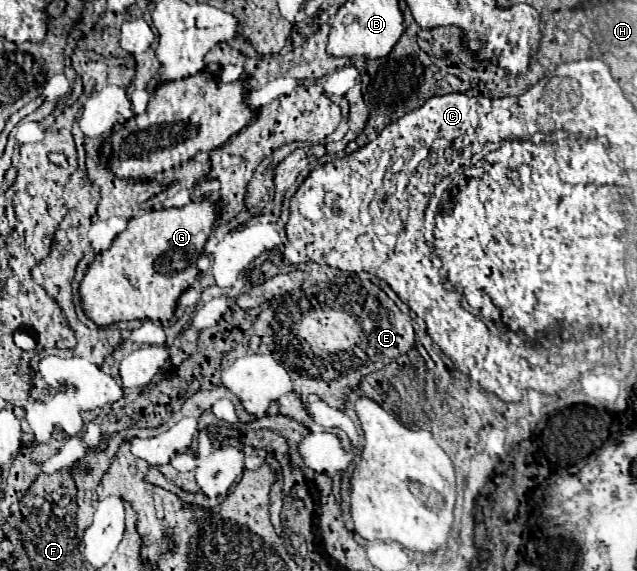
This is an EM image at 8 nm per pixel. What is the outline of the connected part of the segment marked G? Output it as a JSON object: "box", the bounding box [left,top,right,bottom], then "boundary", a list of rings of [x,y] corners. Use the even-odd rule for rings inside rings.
{"box":[82,199,218,327],"boundary":[[[208,199],[190,201],[184,207],[150,209],[128,221],[128,227],[114,239],[112,247],[96,255],[82,283],[82,307],[100,327],[132,321],[170,321],[178,297],[196,281],[196,261],[218,219],[218,203]]]}

